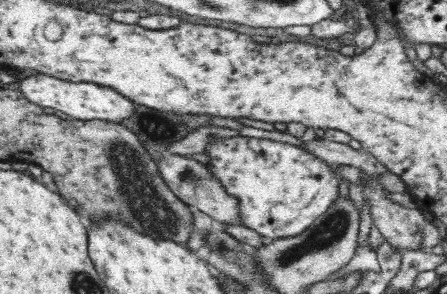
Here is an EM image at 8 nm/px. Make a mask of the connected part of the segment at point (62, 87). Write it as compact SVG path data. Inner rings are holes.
M46 74L29 76L18 82L22 94L42 108L53 108L70 115L73 119L83 121L101 120L110 123L124 122L134 114L134 102L122 96L112 88L98 86L94 83L75 83L60 80Z

